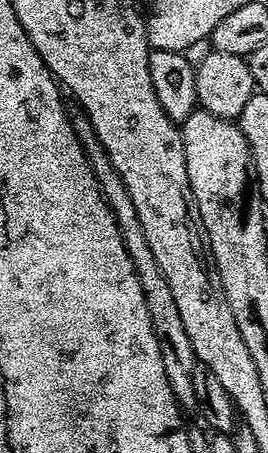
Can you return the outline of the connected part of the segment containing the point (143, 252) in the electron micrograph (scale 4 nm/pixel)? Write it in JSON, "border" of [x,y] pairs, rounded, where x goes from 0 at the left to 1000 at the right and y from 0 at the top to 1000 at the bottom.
{"border":[[[272,252],[265,267],[276,294],[328,342],[328,360],[343,366],[343,380],[366,400],[388,442],[418,464],[418,477],[440,497],[440,514],[455,523],[455,541],[470,541],[470,558],[485,563],[485,576],[500,585],[500,603],[515,603],[515,629],[530,629],[530,656],[545,656],[545,684],[560,691],[560,717],[575,722],[575,753],[590,757],[590,779],[604,784],[604,817],[619,821],[619,841],[634,841],[634,859],[672,894],[675,909],[728,909],[716,826],[739,795],[709,762],[709,744],[694,744],[694,726],[679,717],[679,698],[664,693],[664,673],[634,647],[634,629],[619,623],[619,611],[604,611],[604,594],[590,594],[590,576],[575,576],[575,558],[545,532],[545,514],[530,514],[530,488],[515,488],[515,470],[500,464],[500,444],[485,444],[485,426],[470,426],[470,408],[455,408],[455,391],[440,391],[440,382],[418,375],[410,347],[366,311],[325,254]]]}

